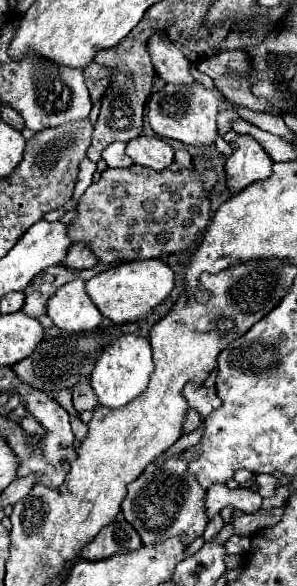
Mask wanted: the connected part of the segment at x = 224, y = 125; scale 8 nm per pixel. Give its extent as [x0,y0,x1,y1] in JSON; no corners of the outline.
[216,104,240,136]

